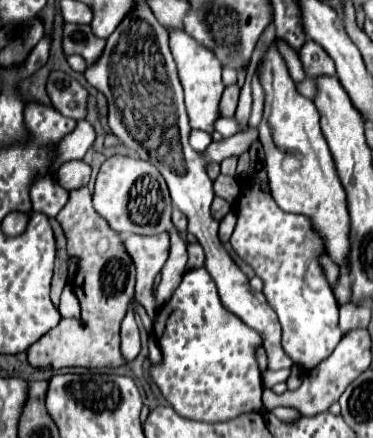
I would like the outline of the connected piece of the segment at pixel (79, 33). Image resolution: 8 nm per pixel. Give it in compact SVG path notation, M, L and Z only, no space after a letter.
M63 25L63 51L65 55L81 55L87 65L93 65L93 61L99 59L99 53L105 47L105 39L99 39L93 35L89 25Z

